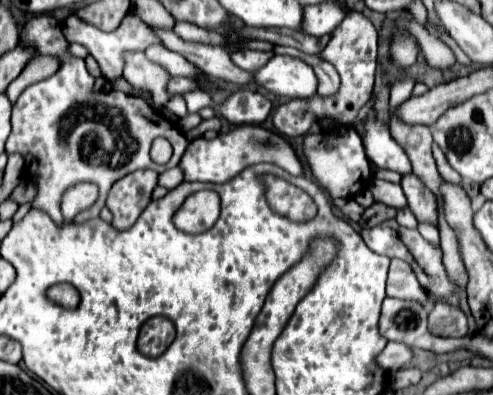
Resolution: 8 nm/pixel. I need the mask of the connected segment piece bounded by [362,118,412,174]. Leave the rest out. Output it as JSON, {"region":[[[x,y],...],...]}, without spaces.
{"region":[[[378,118],[364,120],[362,142],[368,160],[374,162],[378,168],[396,170],[400,174],[408,174],[412,170],[404,148],[400,148],[400,144],[392,138],[386,122]]]}

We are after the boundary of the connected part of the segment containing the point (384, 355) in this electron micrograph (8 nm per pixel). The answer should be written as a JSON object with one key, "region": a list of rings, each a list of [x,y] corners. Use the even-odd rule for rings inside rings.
{"region":[[[388,342],[386,348],[378,356],[378,364],[388,372],[396,372],[402,366],[408,366],[412,358],[414,358],[412,346],[402,344],[402,342]]]}

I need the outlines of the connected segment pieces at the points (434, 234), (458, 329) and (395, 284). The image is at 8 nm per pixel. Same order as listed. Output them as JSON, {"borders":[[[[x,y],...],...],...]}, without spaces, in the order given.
{"borders":[[[[418,222],[418,232],[422,232],[422,236],[426,238],[426,240],[430,240],[432,244],[438,244],[438,228],[434,226],[434,224],[430,224],[430,222]]],[[[436,302],[434,310],[428,314],[428,330],[434,336],[460,338],[468,332],[468,320],[460,308],[448,302]]],[[[392,260],[392,264],[390,264],[386,294],[392,296],[392,298],[414,300],[422,306],[428,306],[428,294],[418,284],[416,274],[412,272],[412,268],[408,264],[404,264],[402,260]]]]}

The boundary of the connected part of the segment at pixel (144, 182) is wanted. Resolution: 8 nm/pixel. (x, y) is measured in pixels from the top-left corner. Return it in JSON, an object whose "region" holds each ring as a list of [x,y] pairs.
{"region":[[[138,170],[112,186],[114,192],[114,220],[112,226],[126,230],[130,228],[142,210],[152,202],[152,190],[158,186],[158,172]]]}

